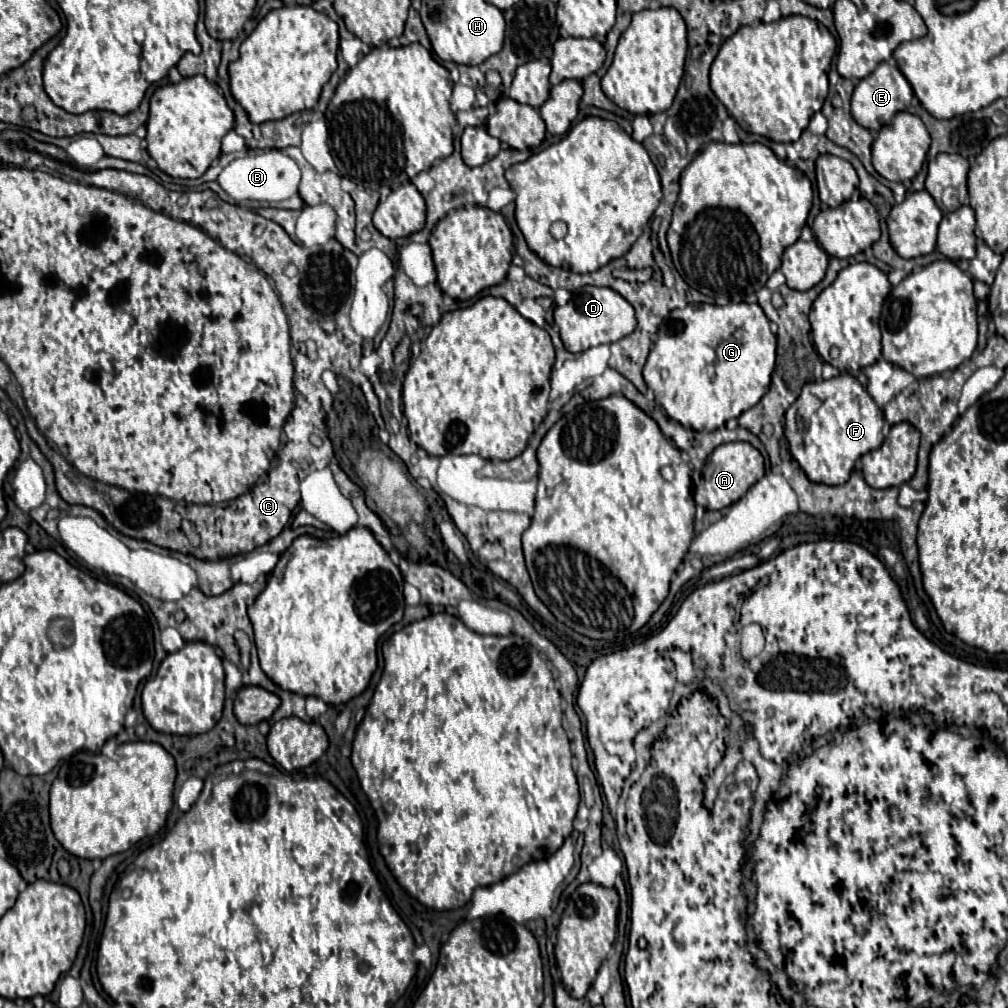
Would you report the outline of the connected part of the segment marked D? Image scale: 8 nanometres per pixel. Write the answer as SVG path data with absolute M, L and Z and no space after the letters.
M582 287L572 293L572 299L564 307L554 309L554 321L560 329L560 339L570 353L580 353L600 343L614 343L636 329L636 317L632 305L610 287Z

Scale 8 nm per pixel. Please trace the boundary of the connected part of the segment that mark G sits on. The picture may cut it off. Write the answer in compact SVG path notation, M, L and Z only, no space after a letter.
M690 303L684 309L674 309L658 327L654 347L644 365L644 381L654 391L656 401L666 409L670 419L694 431L714 431L762 399L770 385L774 361L776 337L770 331L770 321L760 305L730 303L720 307Z

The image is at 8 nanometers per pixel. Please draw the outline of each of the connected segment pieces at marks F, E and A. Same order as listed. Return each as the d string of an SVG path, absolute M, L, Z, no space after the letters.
M842 373L828 381L822 379L804 385L800 397L786 411L784 435L792 457L800 463L810 481L842 485L848 481L856 459L882 445L882 427L884 415L874 399L854 375Z
M880 63L866 79L860 79L852 93L852 115L856 123L860 123L866 129L880 129L882 125L890 123L890 119L898 111L906 111L910 101L912 101L912 87L906 81L906 77L898 71L896 65L890 63Z
M746 441L722 443L714 449L702 469L702 483L694 491L694 501L706 509L724 509L736 503L756 481L764 477L764 457L762 453Z

